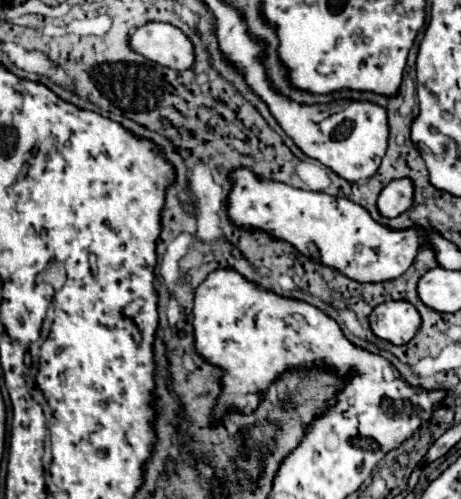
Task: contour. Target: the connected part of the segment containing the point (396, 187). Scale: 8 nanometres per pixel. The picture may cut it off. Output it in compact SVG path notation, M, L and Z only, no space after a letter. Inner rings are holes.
M407 178L389 182L377 200L377 210L385 218L397 218L403 214L413 202L413 184Z

